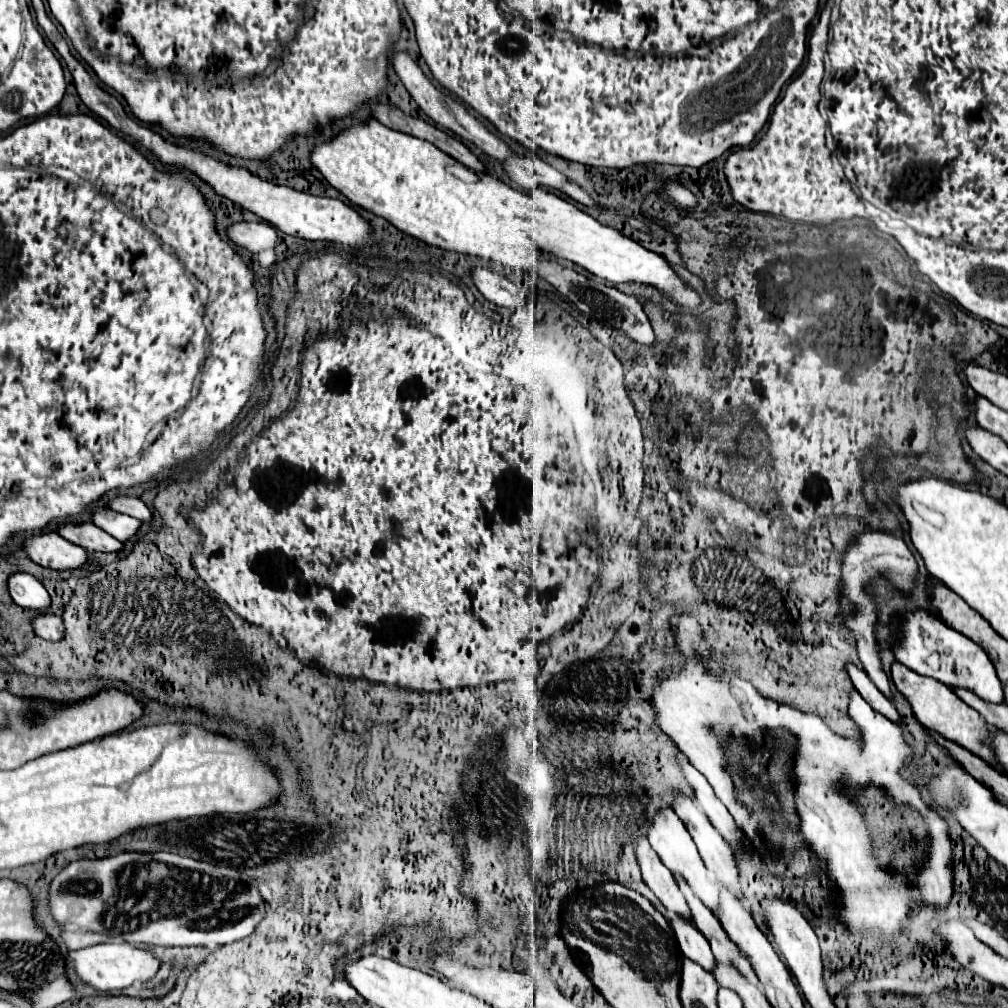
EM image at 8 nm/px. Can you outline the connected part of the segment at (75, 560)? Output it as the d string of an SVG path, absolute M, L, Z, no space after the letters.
M44 533L28 539L24 543L24 551L34 563L54 571L80 569L90 561L90 553L86 549L62 539L58 533Z

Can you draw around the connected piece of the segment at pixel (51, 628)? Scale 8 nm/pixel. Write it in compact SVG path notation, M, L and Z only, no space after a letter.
M40 615L32 621L32 625L34 625L36 635L46 639L46 641L62 641L66 635L64 623L56 615Z

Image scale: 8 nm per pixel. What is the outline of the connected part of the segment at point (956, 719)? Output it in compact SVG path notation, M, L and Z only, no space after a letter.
M892 663L892 681L896 685L896 689L906 697L906 701L910 703L916 719L926 727L926 729L934 729L940 735L946 735L946 739L960 743L962 747L966 747L968 751L972 751L978 757L984 757L984 761L988 761L992 767L1000 769L1000 765L994 761L992 751L986 747L984 749L984 735L988 733L988 725L980 719L978 711L974 711L970 705L966 705L950 687L946 687L944 683L940 683L938 679L928 679L918 675L916 671L904 667L902 663Z

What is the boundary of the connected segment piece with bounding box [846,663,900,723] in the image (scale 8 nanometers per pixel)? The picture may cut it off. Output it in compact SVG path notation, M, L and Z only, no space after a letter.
M846 663L846 673L850 675L854 687L860 691L860 695L870 703L872 709L880 711L882 715L888 715L888 719L892 719L894 723L900 721L900 715L896 713L896 709L892 707L892 703L888 701L888 697L884 697L884 693L868 679L868 675L864 673L864 669L856 667L854 663Z

